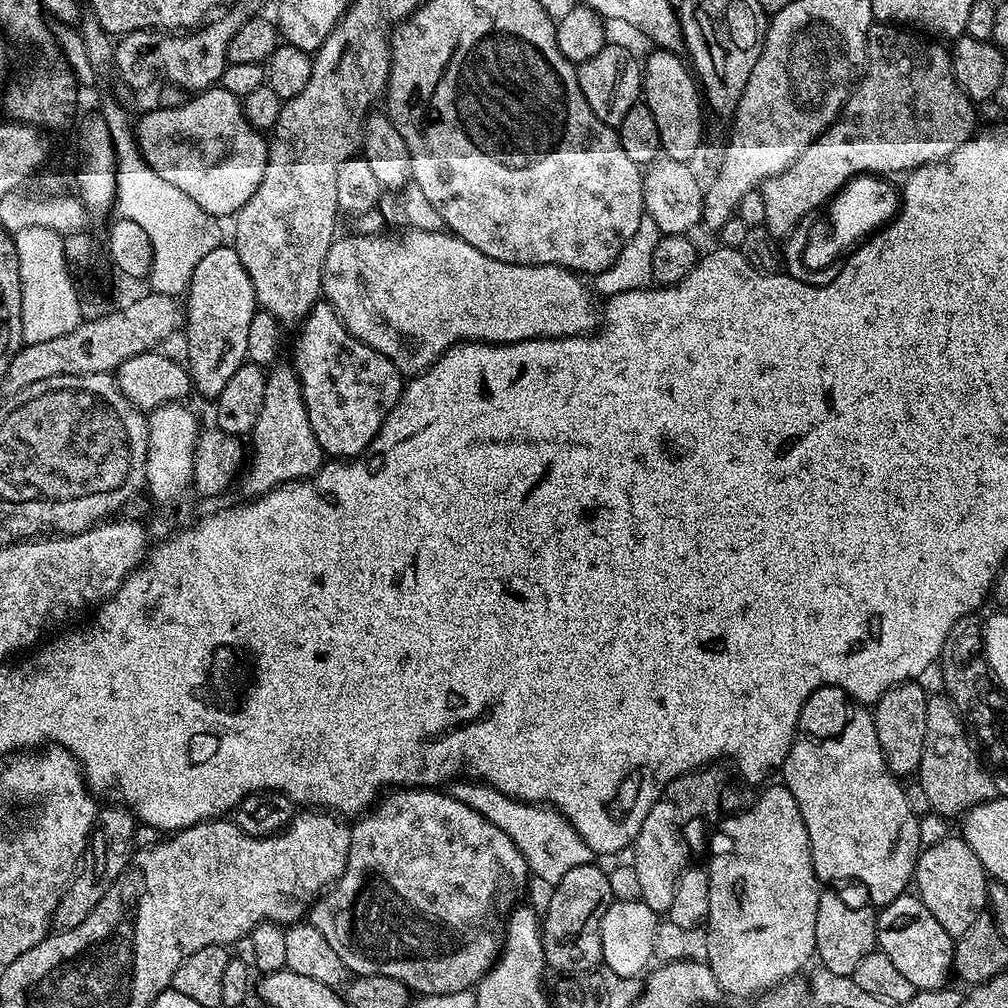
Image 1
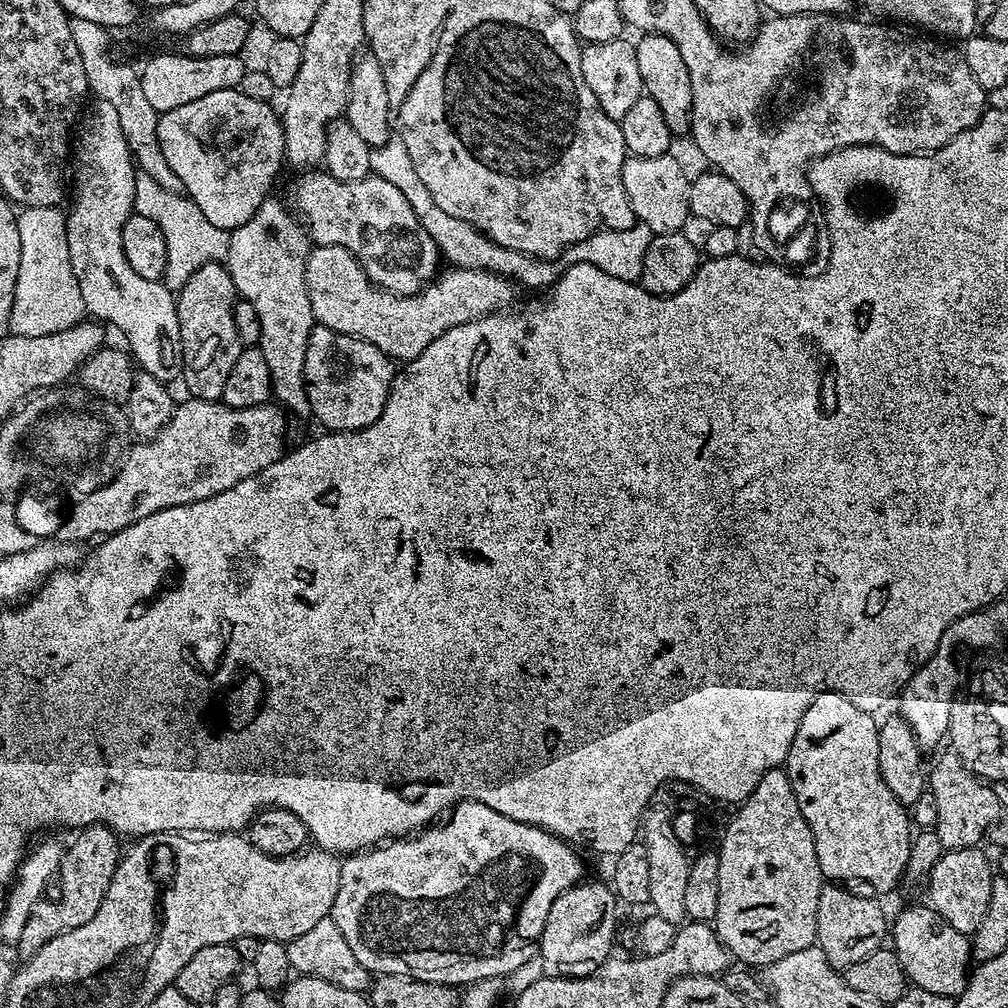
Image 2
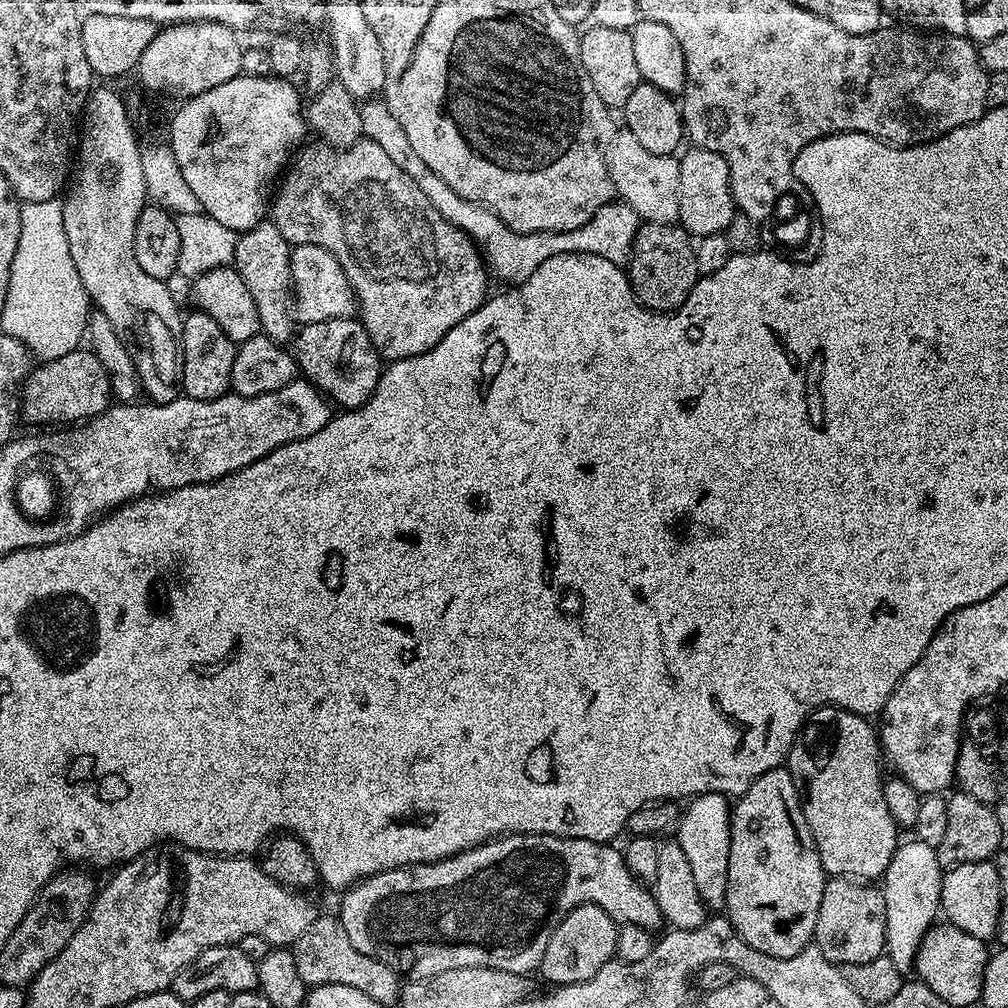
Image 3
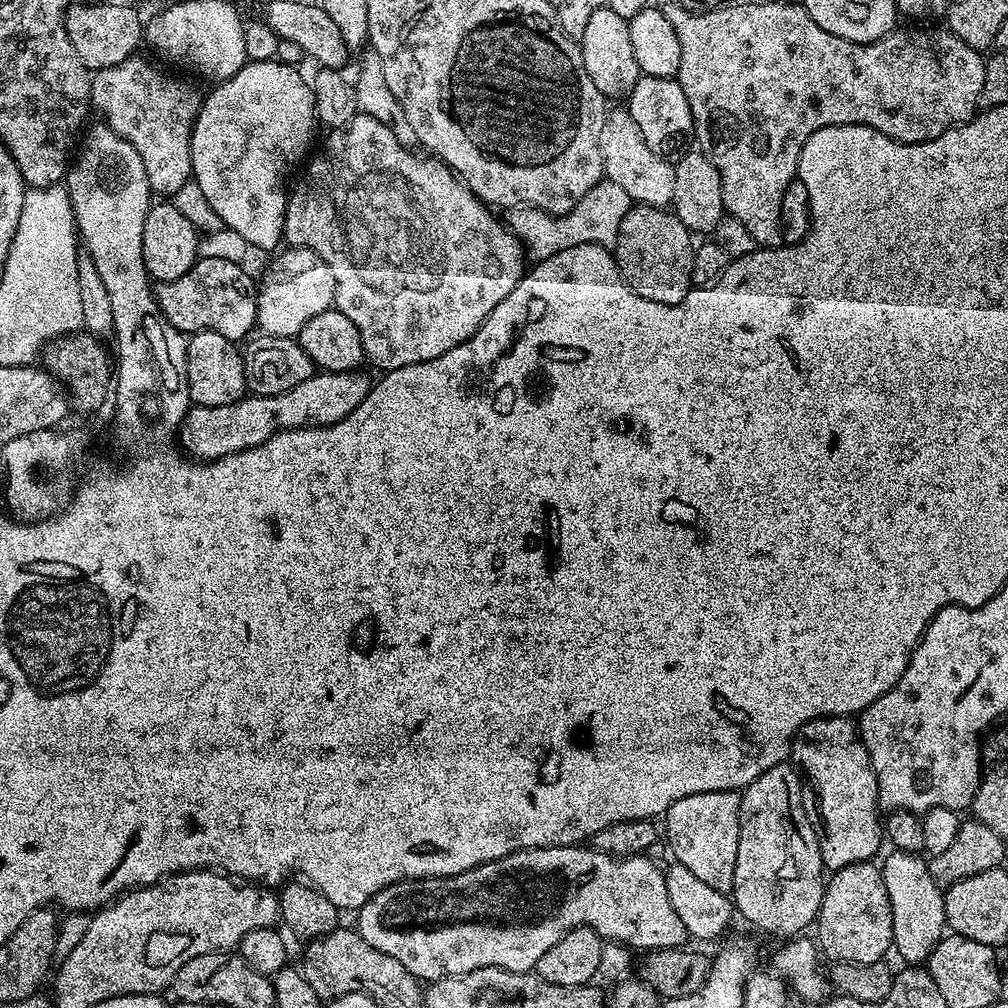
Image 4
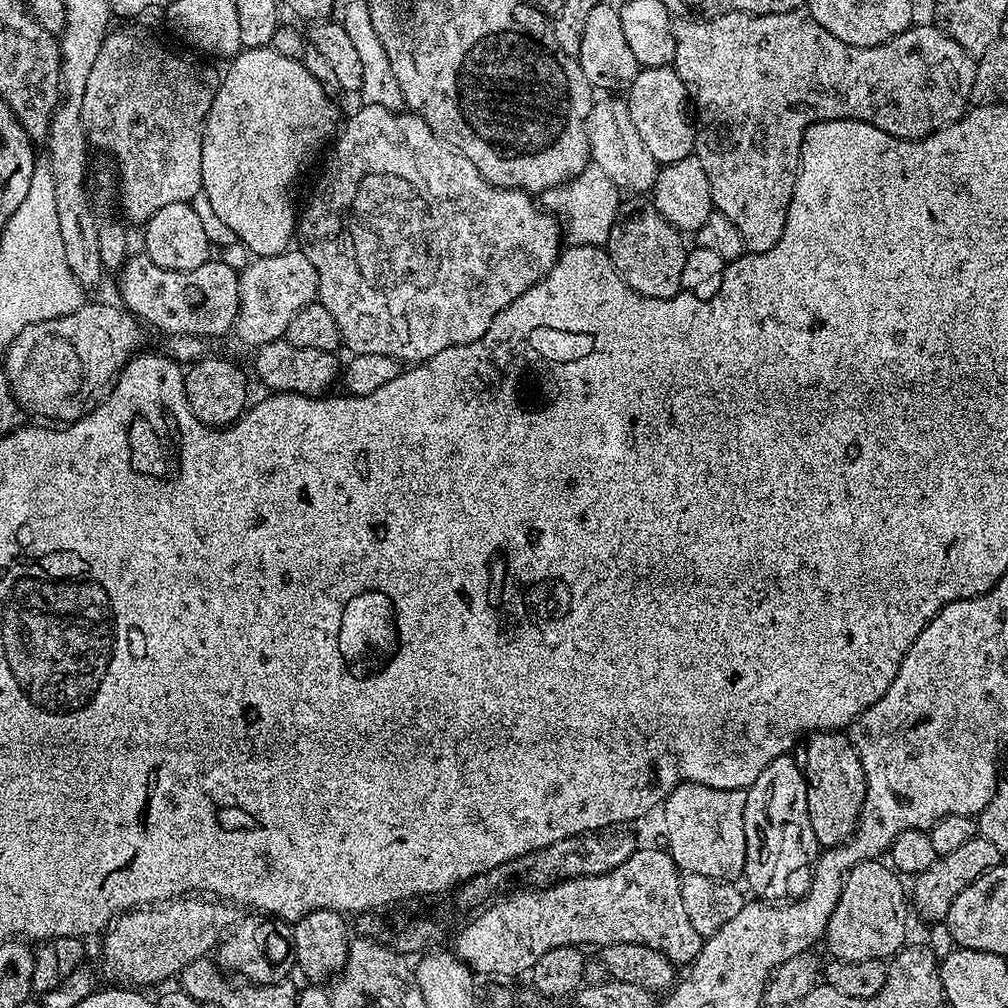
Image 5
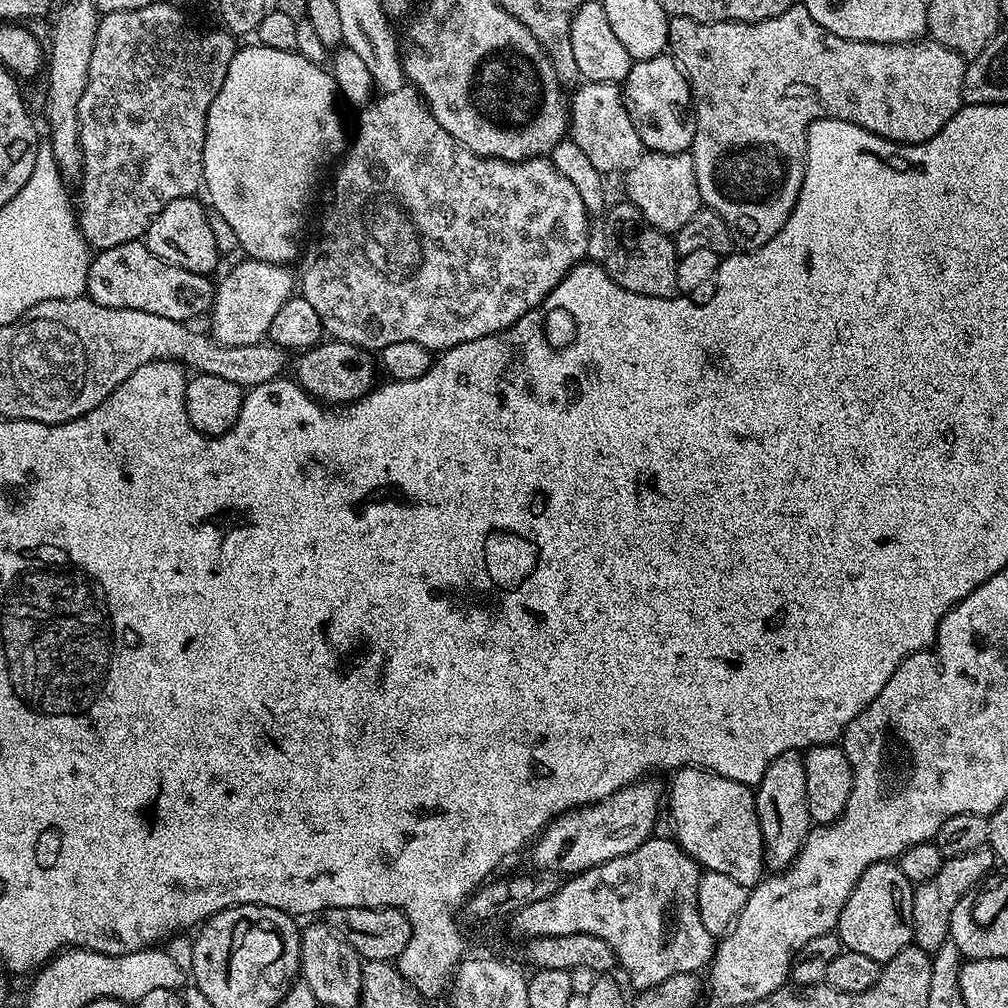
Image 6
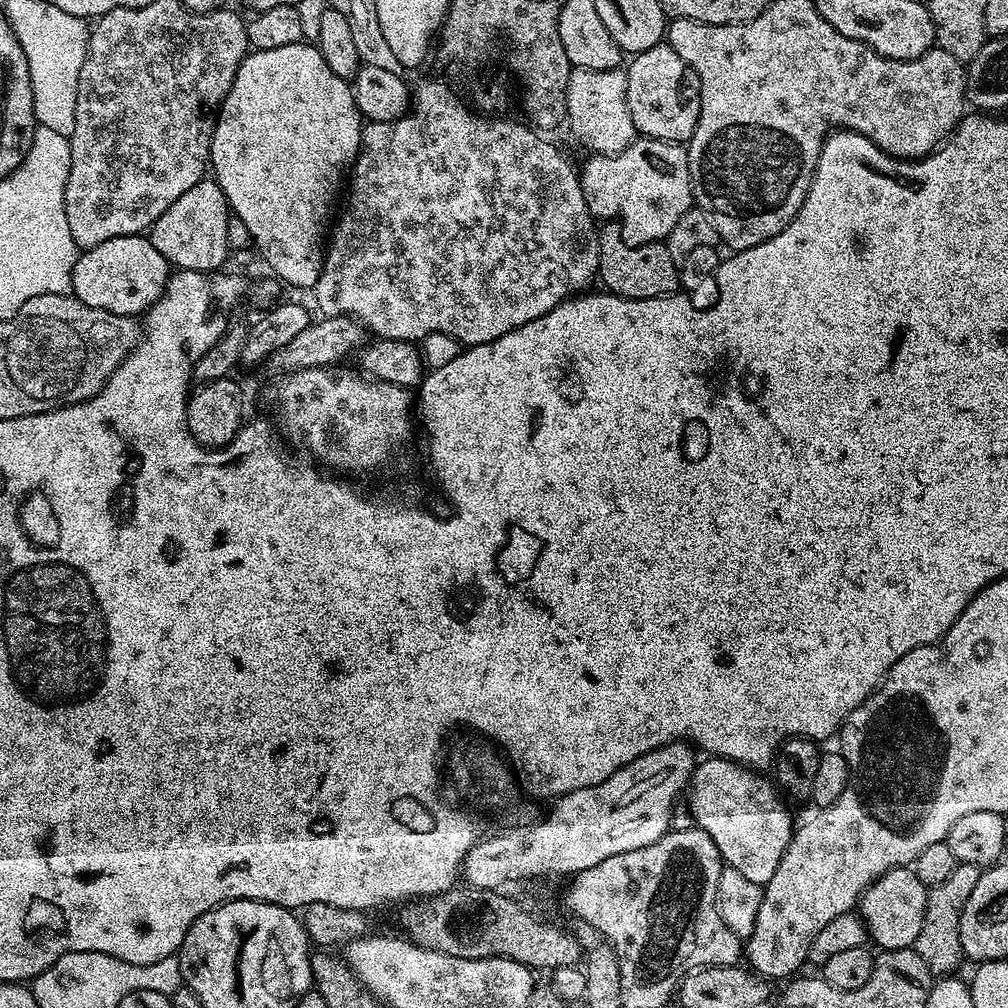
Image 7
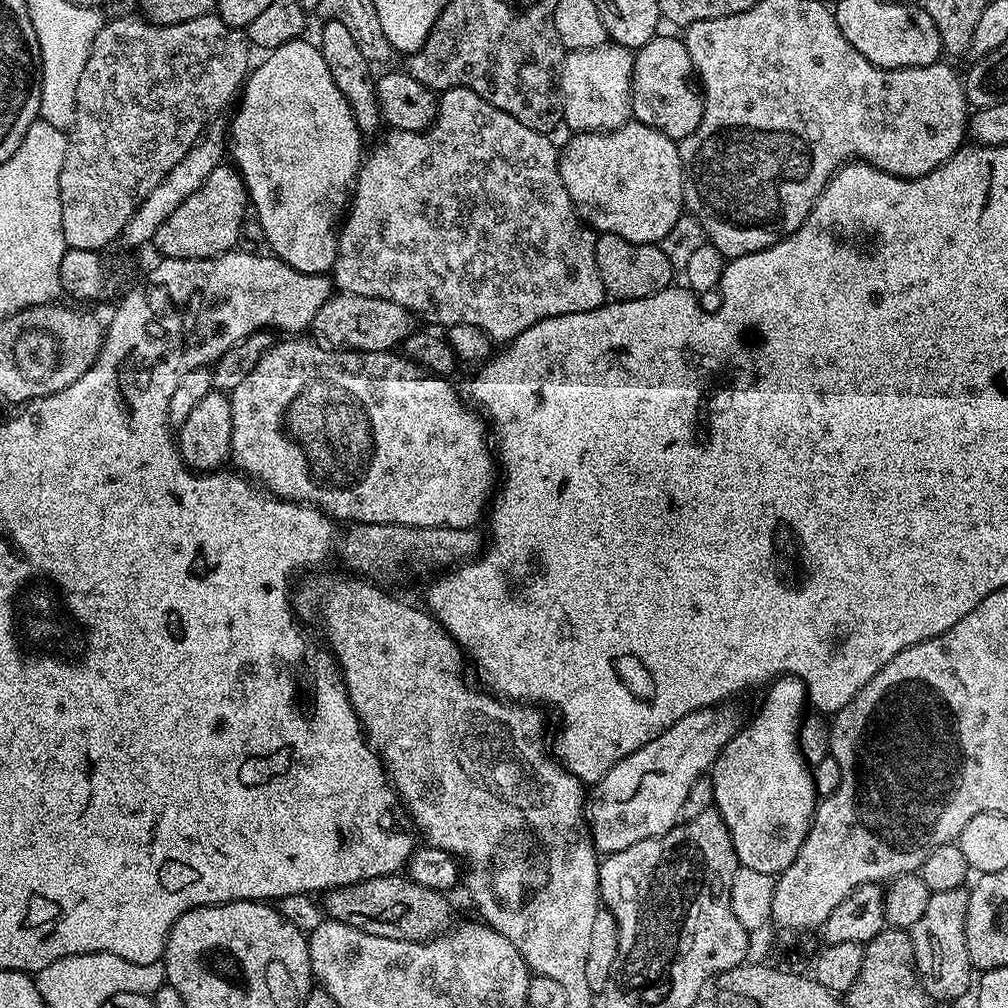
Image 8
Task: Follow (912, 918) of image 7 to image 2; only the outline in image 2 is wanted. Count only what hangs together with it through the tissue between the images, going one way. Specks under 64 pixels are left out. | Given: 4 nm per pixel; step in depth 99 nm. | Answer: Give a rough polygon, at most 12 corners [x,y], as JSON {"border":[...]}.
{"border":[[825,886],[816,944],[843,970],[890,932],[871,895]]}

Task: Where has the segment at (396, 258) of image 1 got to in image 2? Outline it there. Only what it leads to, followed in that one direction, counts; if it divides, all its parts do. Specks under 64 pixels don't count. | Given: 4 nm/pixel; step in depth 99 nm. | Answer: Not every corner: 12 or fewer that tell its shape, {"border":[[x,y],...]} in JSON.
{"border":[[337,244],[308,253],[313,321],[418,358],[499,313],[504,276],[452,266],[401,296]]}

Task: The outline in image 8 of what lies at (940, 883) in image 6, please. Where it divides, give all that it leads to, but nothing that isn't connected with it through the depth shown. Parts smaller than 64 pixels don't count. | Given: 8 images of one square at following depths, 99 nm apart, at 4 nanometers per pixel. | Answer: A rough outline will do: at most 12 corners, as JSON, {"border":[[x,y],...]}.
{"border":[[967,887],[932,893],[910,929],[925,996],[970,992]]}

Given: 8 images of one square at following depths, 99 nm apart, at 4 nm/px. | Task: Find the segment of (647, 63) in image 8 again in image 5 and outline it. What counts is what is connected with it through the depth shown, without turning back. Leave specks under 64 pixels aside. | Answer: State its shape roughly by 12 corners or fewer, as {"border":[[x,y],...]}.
{"border":[[675,67],[641,68],[626,99],[657,165],[693,155],[698,128]]}

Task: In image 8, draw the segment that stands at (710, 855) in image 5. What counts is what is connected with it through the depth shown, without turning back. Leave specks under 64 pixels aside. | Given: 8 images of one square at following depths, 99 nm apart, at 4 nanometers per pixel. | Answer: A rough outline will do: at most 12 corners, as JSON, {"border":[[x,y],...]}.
{"border":[[779,676],[712,765],[737,861],[775,877],[816,814],[804,681]]}

